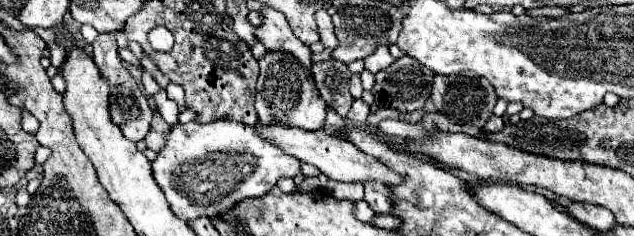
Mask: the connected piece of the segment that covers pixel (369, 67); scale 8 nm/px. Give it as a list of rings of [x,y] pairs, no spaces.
[[[380,45],[372,55],[368,55],[364,59],[364,65],[366,65],[366,71],[370,71],[370,73],[376,75],[378,71],[386,69],[392,61],[394,61],[394,57],[388,53],[388,47],[386,45]]]

